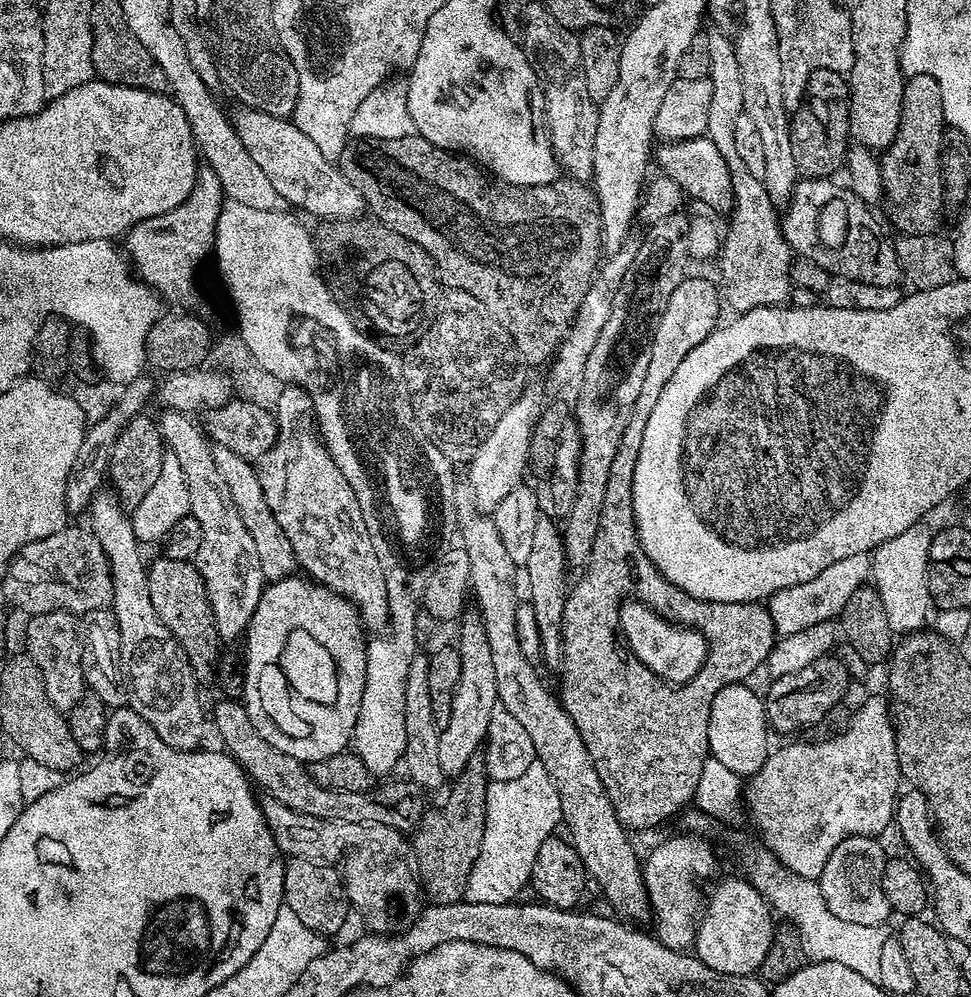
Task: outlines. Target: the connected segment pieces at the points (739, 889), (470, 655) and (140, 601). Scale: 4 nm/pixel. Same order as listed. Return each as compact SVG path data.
M724 880L712 892L712 897L707 897L706 907L699 917L696 926L696 942L694 954L706 966L718 970L727 976L750 976L759 969L762 958L766 958L766 950L770 950L772 941L772 929L774 927L774 916L770 911L770 905L764 899L757 888L752 885L751 880Z
M479 619L467 620L459 625L461 628L458 647L462 658L462 674L458 678L458 690L454 690L450 722L446 722L446 726L440 729L438 738L438 762L448 778L455 778L464 769L466 762L470 762L470 758L474 758L474 754L481 751L484 741L488 739L490 714L498 703L494 661L490 655L490 642L486 638L486 630Z
M100 490L86 511L87 518L92 519L90 531L102 542L108 565L112 571L112 603L110 605L116 615L116 625L120 635L120 659L126 679L130 685L130 704L135 712L142 714L150 726L154 726L154 734L166 742L166 746L174 746L179 752L194 752L201 747L200 739L204 736L204 720L206 724L206 708L200 705L200 692L196 689L198 677L193 672L182 646L176 636L163 624L154 610L154 602L150 602L150 586L148 585L148 569L146 560L140 557L142 545L132 529L131 515L126 511L115 492Z

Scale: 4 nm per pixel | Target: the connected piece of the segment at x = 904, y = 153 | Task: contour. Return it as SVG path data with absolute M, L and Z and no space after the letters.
M918 74L907 77L902 98L902 118L900 129L894 142L883 149L879 157L884 187L883 207L888 207L888 220L901 233L909 236L926 236L937 231L940 224L940 211L945 211L944 176L940 172L940 147L945 130L944 111L942 110L942 90L930 74Z

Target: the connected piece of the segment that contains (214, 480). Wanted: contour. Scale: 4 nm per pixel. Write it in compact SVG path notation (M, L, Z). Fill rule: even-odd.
M171 410L159 417L160 433L169 451L172 451L178 458L178 466L182 466L182 474L186 478L186 486L190 494L190 506L188 511L198 523L202 525L202 546L194 561L196 569L202 574L208 601L214 614L216 629L221 641L236 640L245 635L248 631L248 624L254 618L254 610L258 610L258 602L262 598L266 587L266 581L262 574L262 566L258 562L258 550L254 546L254 538L250 538L250 530L246 530L242 522L242 514L238 514L238 506L234 506L234 498L230 498L230 490L222 474L218 474L218 466L214 462L212 453L213 445L210 443L203 427L196 424L191 415Z

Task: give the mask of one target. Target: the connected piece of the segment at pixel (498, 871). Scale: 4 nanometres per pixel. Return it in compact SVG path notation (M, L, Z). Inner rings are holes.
M540 763L531 764L519 778L510 778L510 782L494 780L486 790L486 830L482 830L482 850L478 850L478 862L474 862L474 870L470 870L470 882L466 882L464 899L470 902L494 902L510 904L525 887L529 887L532 879L532 867L538 858L538 850L542 850L542 842L553 835L562 824L560 815L560 799L558 790L546 774L546 766Z

